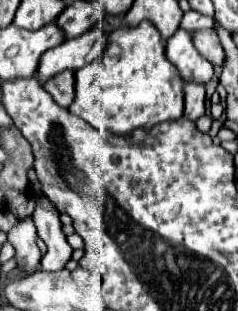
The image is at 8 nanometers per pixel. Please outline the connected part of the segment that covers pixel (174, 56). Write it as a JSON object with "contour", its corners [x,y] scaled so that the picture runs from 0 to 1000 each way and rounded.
{"contour":[[[752,93],[702,132],[693,177],[744,215],[752,241],[769,241],[769,260],[861,273],[895,248],[895,209],[803,145],[803,106],[777,93]]]}

